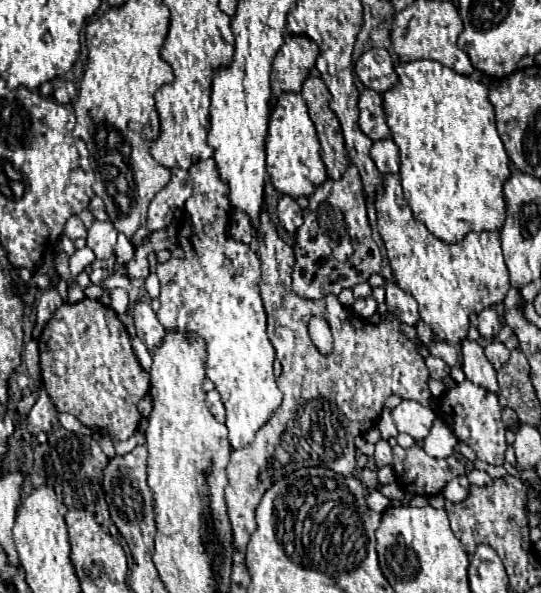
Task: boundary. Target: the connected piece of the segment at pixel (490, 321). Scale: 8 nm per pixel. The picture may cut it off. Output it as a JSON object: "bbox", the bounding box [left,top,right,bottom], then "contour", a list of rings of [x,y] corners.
{"bbox":[478,308,502,338],"contour":[[[484,308],[478,314],[478,332],[480,332],[480,336],[484,336],[484,338],[496,338],[498,332],[500,332],[500,328],[502,328],[500,318],[498,318],[498,314],[492,308]]]}

